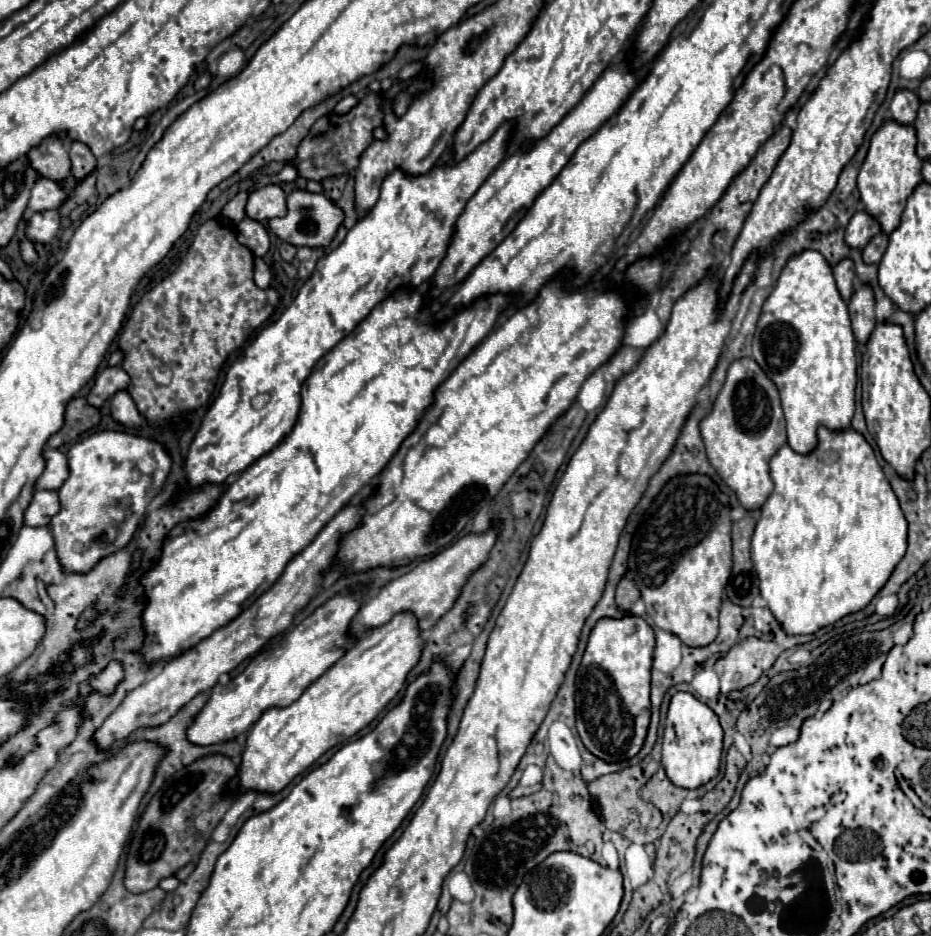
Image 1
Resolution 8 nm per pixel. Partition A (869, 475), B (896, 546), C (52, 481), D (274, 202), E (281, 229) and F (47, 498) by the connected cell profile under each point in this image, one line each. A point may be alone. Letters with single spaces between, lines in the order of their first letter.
A B
C
D
E
F

